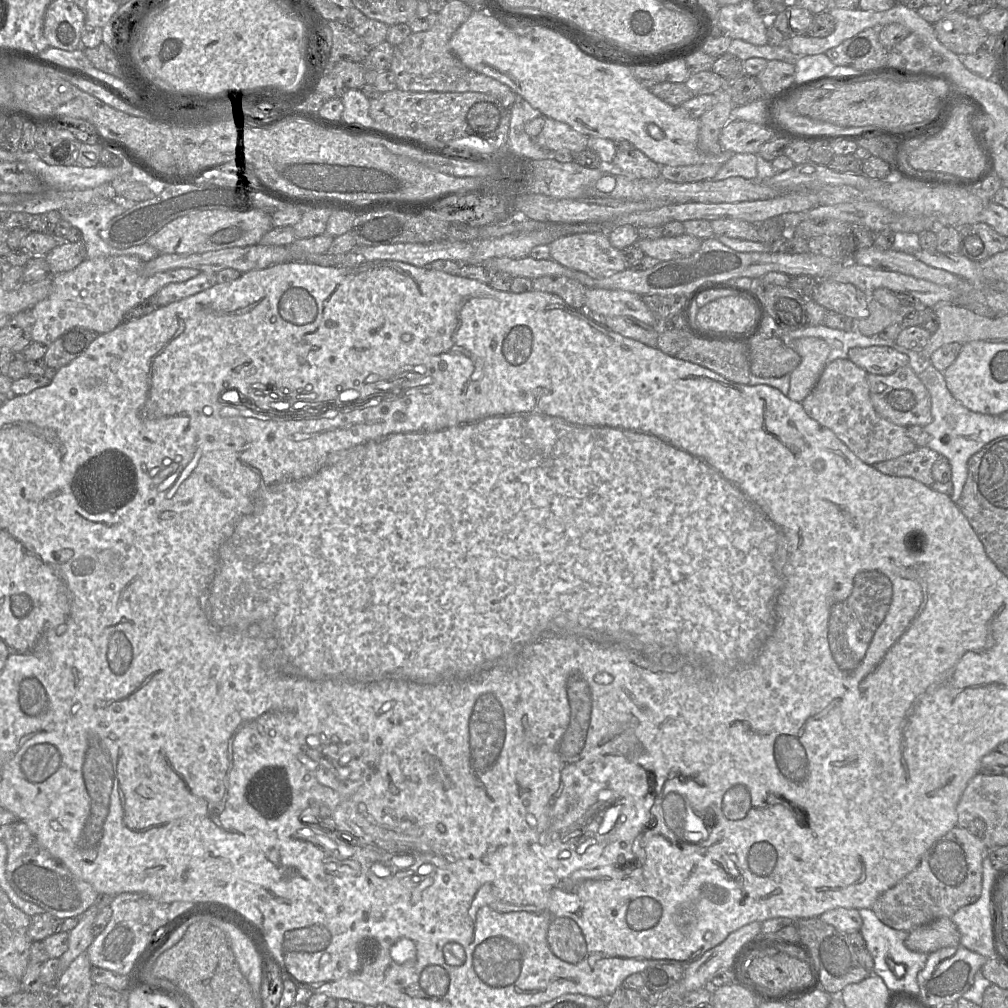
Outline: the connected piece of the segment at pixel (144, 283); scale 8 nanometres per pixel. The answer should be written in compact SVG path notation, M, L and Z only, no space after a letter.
M111 256L85 259L74 269L54 274L49 295L33 306L35 323L31 330L34 342L49 346L66 331L82 327L96 334L115 329L134 307L153 297L166 285L187 281L200 271L179 268L152 276L142 274L143 262L135 256Z

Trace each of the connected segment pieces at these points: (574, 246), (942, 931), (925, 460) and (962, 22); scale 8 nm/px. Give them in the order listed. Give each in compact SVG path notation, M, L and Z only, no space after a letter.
M606 231L579 232L549 244L550 259L591 278L602 278L627 268L622 250L613 247Z
M941 917L911 930L905 945L913 952L932 953L960 945L960 933L951 917Z
M922 446L897 458L876 463L873 467L883 474L913 478L930 487L934 483L932 466L939 456L931 448Z
M959 11L947 13L933 26L940 43L958 56L976 53L988 36L978 17Z

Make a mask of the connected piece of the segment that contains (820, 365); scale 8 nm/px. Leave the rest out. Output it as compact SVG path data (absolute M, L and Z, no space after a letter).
M817 337L794 340L789 347L801 357L800 364L790 373L790 387L787 397L802 402L818 382L830 353L829 344Z

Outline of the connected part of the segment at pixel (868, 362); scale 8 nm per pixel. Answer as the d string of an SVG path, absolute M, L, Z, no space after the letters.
M883 345L850 348L848 359L868 374L875 375L889 375L909 365L909 357L906 354Z

